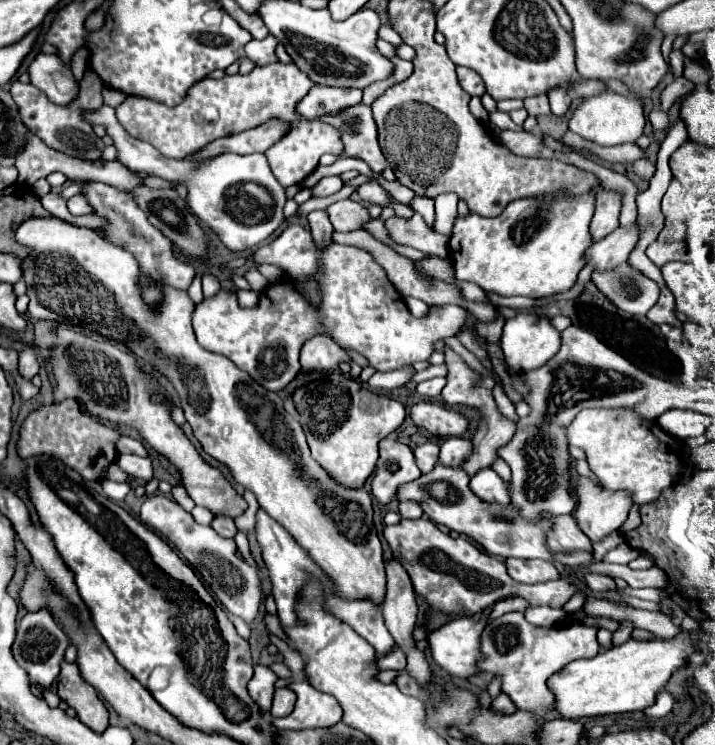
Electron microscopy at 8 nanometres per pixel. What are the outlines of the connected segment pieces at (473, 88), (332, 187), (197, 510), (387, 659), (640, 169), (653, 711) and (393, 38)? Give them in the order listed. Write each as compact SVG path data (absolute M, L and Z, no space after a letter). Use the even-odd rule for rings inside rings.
M456 67L456 75L458 75L460 87L462 87L466 93L478 95L478 97L484 95L484 83L482 83L482 79L480 79L478 73L474 73L474 71L468 69L468 67Z
M324 177L312 189L312 197L330 197L340 191L340 177Z
M198 505L194 507L191 514L197 523L205 525L205 526L210 526L211 521L213 520L212 513L210 513L208 509Z
M398 649L398 651L390 653L390 655L378 657L376 667L378 667L378 669L396 669L396 671L402 671L402 669L406 667L406 655Z
M638 159L638 161L634 161L632 167L634 167L634 171L636 171L642 179L650 179L652 173L654 173L654 165L648 163L646 159Z
M660 691L654 699L654 703L650 707L646 707L646 715L648 717L666 717L674 707L674 699L666 693L666 691Z
M390 24L381 25L378 31L379 38L395 46L403 43L400 35L390 26Z

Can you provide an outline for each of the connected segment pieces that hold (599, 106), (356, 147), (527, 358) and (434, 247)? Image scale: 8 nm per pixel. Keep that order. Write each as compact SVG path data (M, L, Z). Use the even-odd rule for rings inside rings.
M602 93L582 101L582 105L574 111L570 119L570 131L580 135L586 141L596 145L620 145L620 143L634 143L644 129L644 111L642 101L638 97L624 97L618 93Z
M358 103L354 107L338 111L338 115L322 115L320 121L330 123L334 129L340 131L340 139L344 145L342 157L358 157L366 161L374 173L382 175L388 163L380 151L376 139L376 123L368 105Z
M516 315L514 319L508 319L508 323L504 325L500 345L504 345L504 359L508 367L514 373L526 373L546 365L552 359L552 355L558 353L558 331L550 325L548 319L540 319L534 315Z
M414 213L414 217L410 221L390 217L386 221L386 229L388 229L390 237L400 245L410 245L424 253L448 255L448 237L432 231L418 213Z

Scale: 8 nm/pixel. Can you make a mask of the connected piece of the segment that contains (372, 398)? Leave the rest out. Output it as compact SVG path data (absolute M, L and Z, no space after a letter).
M328 371L320 381L308 381L292 393L302 429L306 433L312 457L344 487L362 487L372 475L378 459L378 443L394 429L398 429L406 417L404 405L386 395L364 391L364 387L340 373Z

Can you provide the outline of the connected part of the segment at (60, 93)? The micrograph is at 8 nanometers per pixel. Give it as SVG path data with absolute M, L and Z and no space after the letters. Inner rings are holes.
M36 55L28 67L28 75L30 83L56 105L66 105L78 95L78 83L74 83L70 67L66 67L58 55Z

